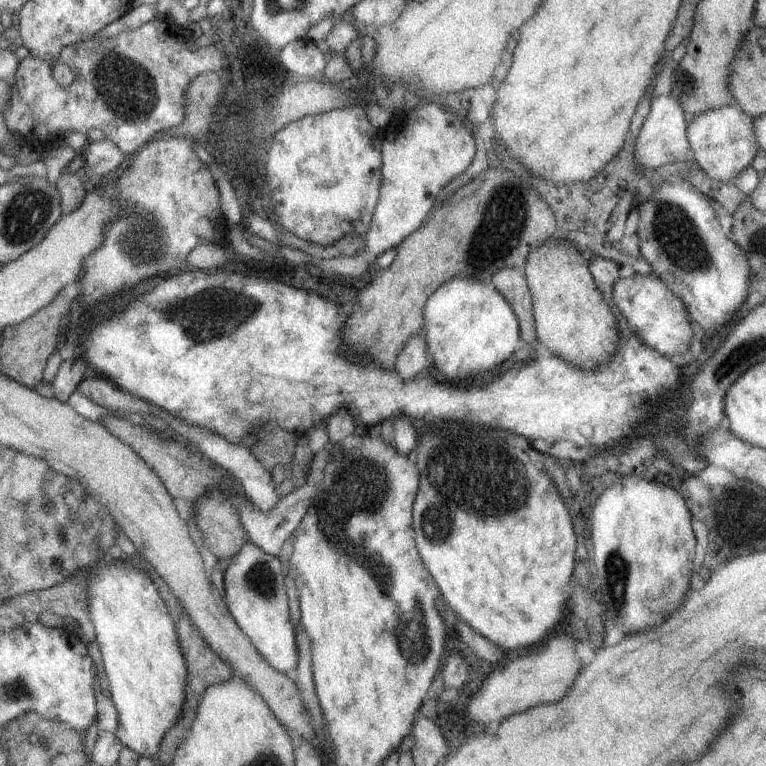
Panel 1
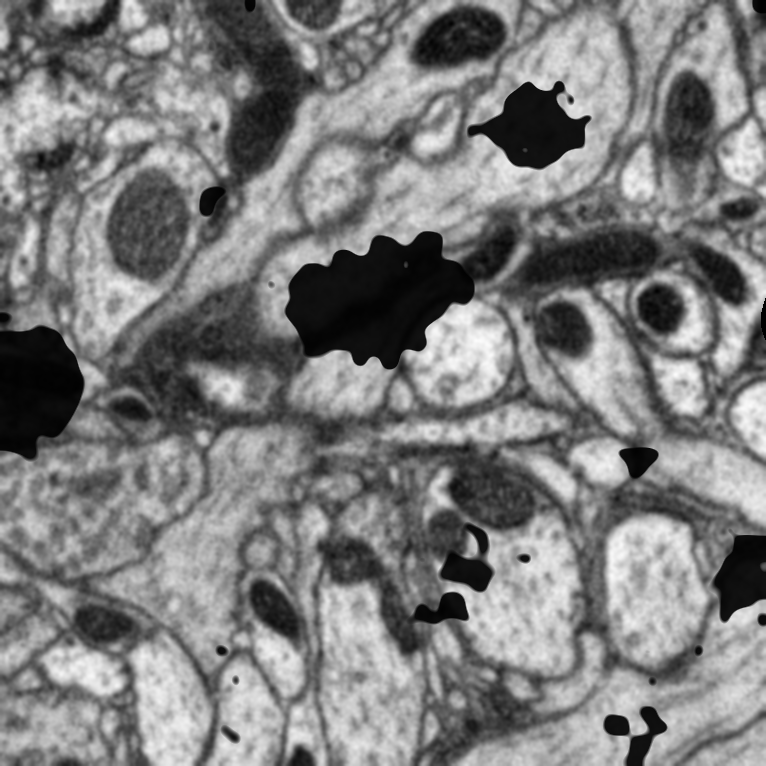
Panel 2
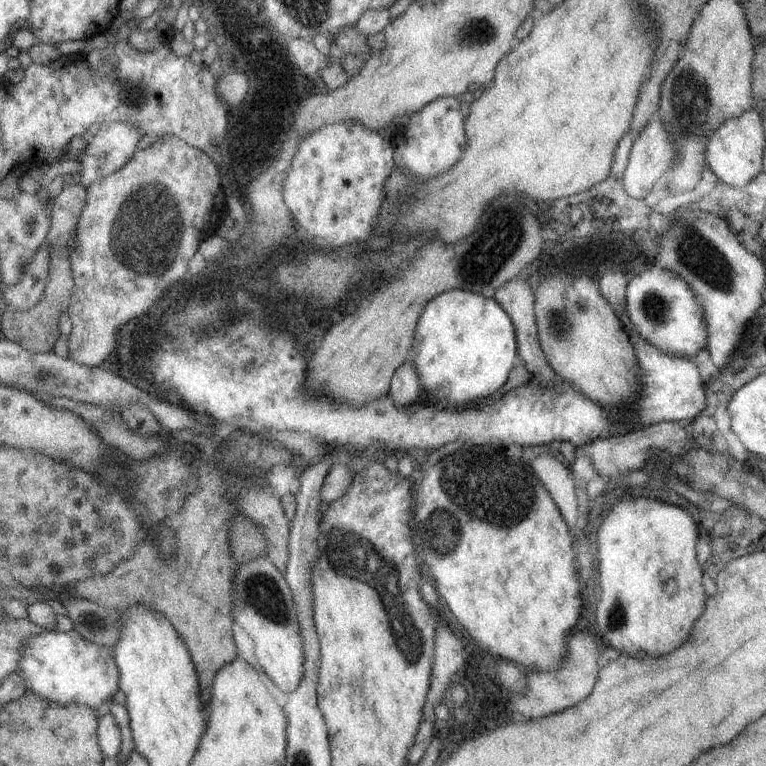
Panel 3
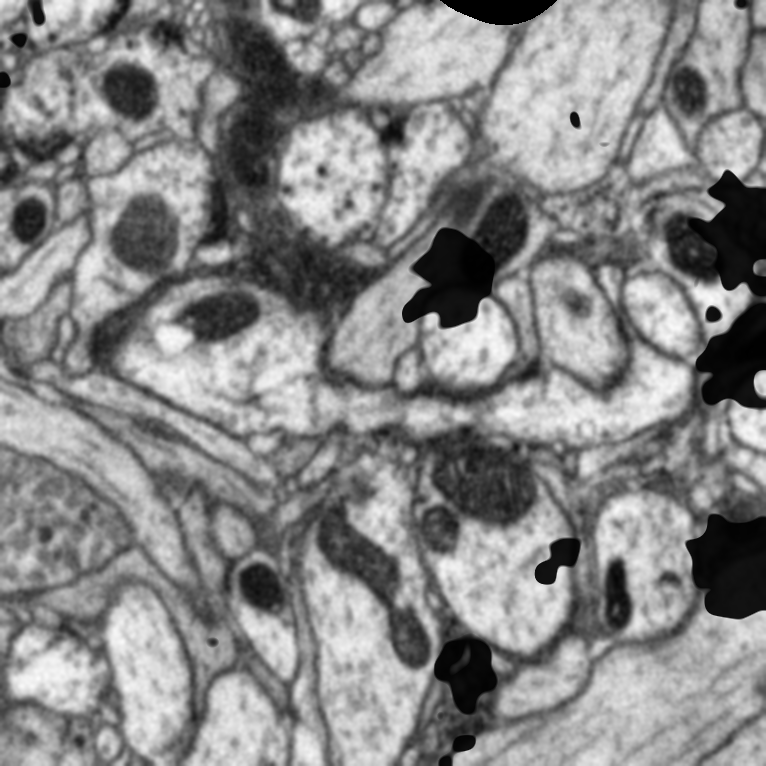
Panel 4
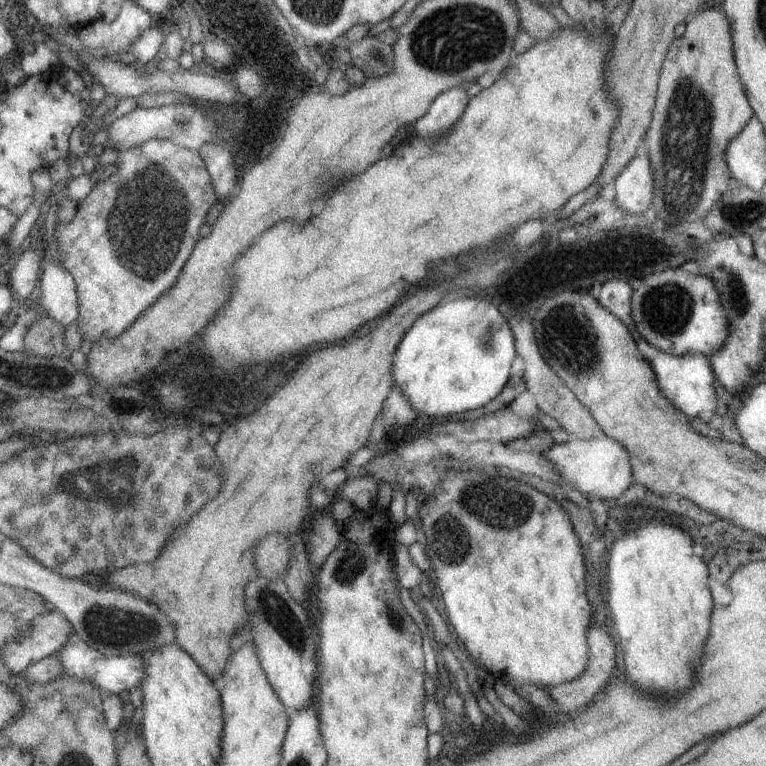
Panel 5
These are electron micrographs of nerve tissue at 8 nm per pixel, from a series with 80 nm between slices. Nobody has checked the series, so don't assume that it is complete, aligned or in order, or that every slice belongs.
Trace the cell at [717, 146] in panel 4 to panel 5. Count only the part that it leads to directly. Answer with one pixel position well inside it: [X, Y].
[749, 158]

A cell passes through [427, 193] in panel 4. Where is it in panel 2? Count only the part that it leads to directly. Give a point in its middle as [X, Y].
[436, 133]

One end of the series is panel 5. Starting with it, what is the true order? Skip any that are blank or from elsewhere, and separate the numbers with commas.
5, 2, 3, 4, 1

